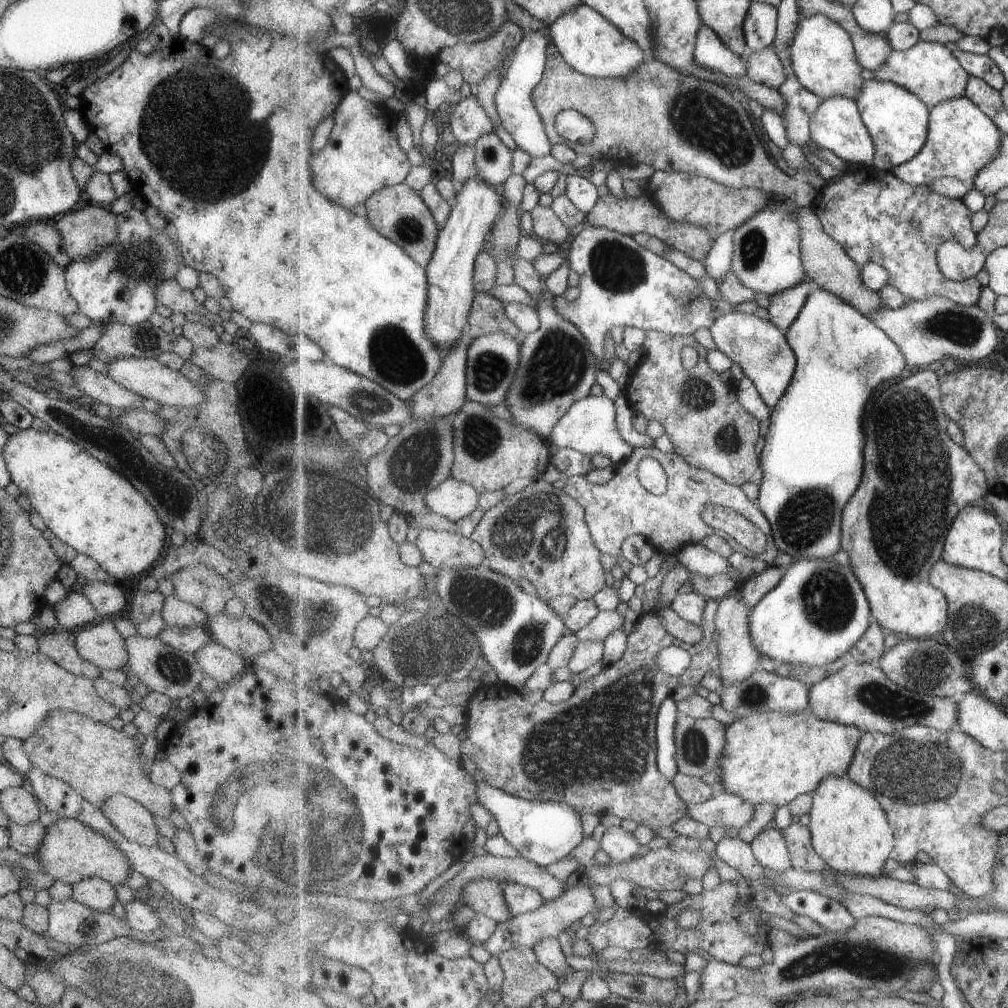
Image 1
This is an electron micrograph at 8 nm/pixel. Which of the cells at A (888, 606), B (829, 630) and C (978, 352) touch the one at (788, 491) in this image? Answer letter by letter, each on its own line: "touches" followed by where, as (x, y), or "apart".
A: touches (860, 483)
B: touches (815, 558)
C: touches (891, 338)

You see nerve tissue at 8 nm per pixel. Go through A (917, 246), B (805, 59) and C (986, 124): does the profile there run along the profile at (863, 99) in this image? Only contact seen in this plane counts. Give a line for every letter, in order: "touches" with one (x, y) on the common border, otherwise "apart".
A: touches (880, 168)
B: touches (860, 90)
C: touches (925, 142)

